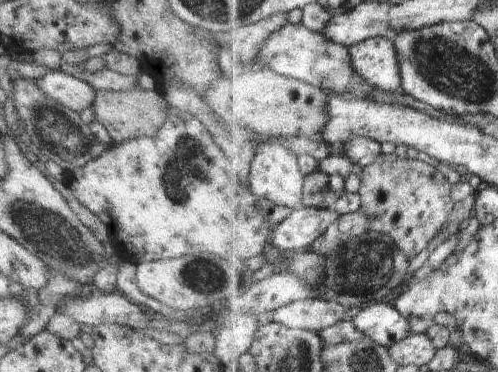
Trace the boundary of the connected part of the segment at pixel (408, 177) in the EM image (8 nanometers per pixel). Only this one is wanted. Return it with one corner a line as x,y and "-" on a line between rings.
380,154
380,157
369,166
363,168
360,175
359,192
363,199
364,213
373,217
371,229
391,235
395,243
400,246
411,258
420,251
428,248
449,217
453,215
457,203
453,198
453,183
440,171
440,168
431,166
422,160
400,158
397,154

